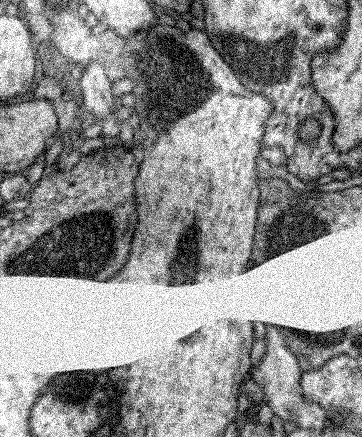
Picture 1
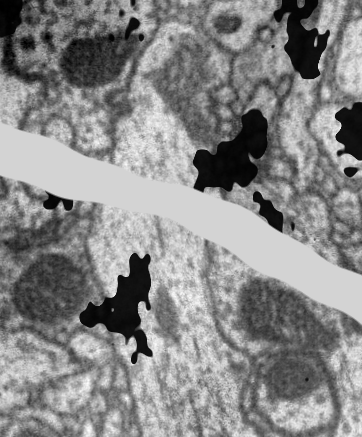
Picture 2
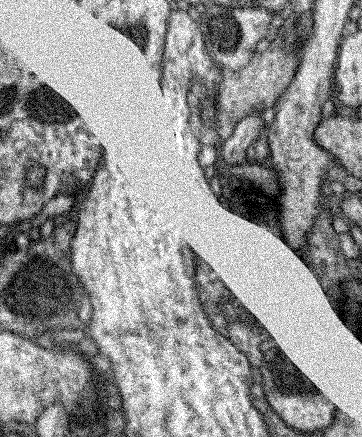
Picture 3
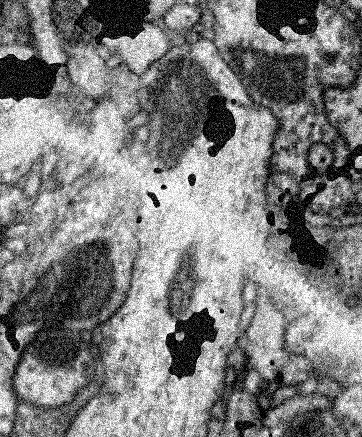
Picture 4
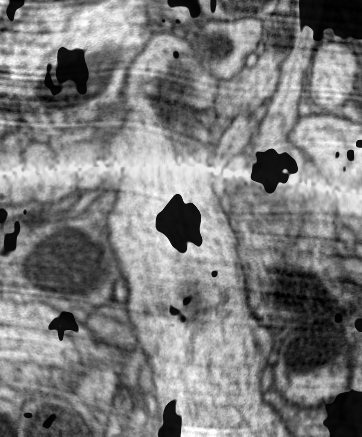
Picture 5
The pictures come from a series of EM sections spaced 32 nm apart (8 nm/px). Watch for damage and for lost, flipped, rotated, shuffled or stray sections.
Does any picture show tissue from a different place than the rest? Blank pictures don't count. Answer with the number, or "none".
none

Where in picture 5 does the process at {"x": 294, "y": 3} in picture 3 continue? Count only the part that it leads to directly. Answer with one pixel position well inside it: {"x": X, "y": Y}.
{"x": 285, "y": 4}

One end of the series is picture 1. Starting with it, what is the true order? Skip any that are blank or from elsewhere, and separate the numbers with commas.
1, 4, 2, 5, 3

